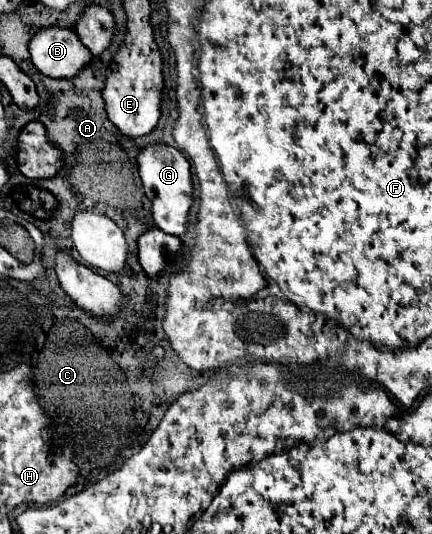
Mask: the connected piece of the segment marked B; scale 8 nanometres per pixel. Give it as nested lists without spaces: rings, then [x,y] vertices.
[[[53,26],[39,30],[31,38],[29,54],[41,74],[67,80],[75,78],[93,58],[73,30]]]

